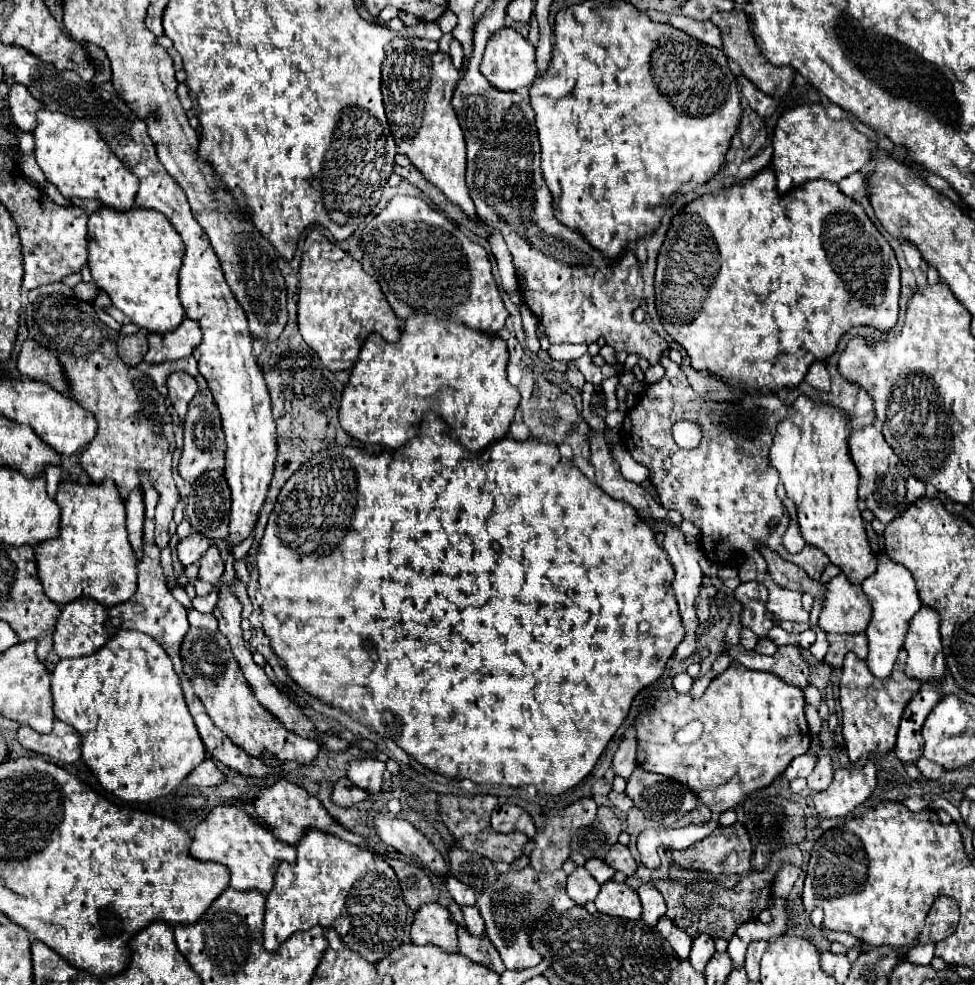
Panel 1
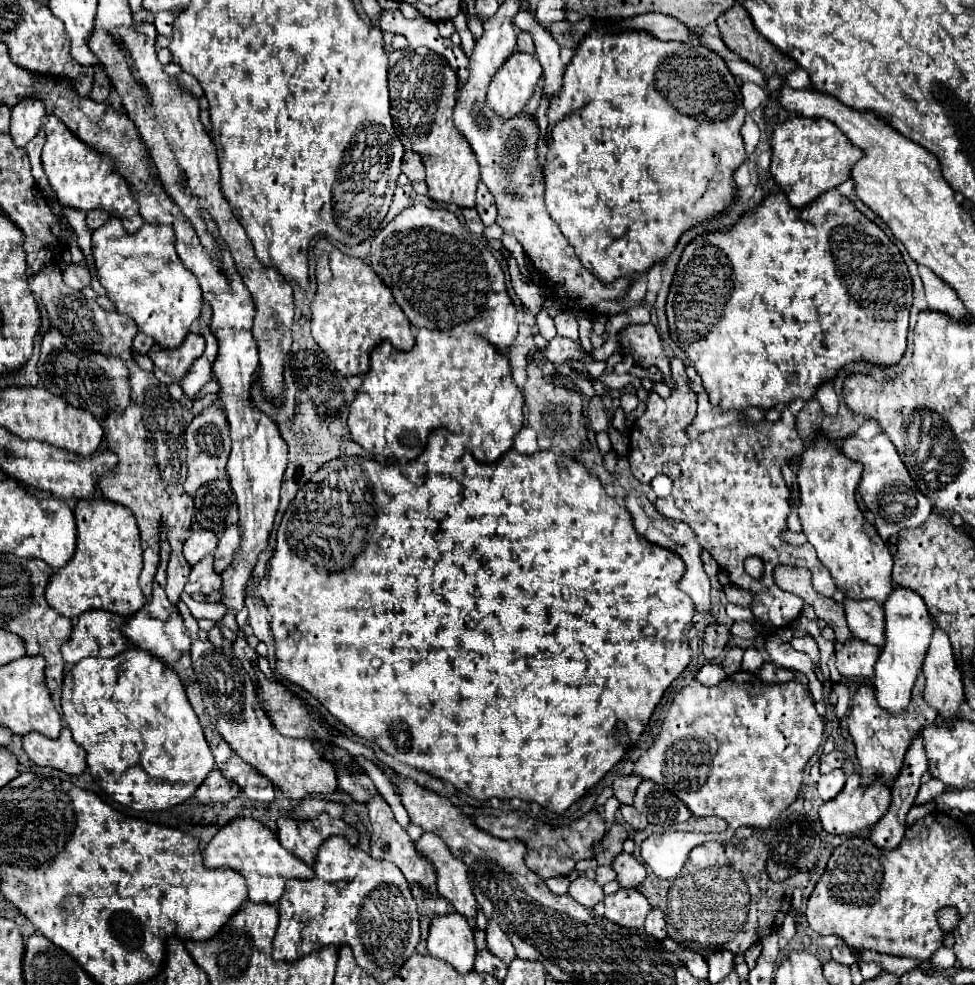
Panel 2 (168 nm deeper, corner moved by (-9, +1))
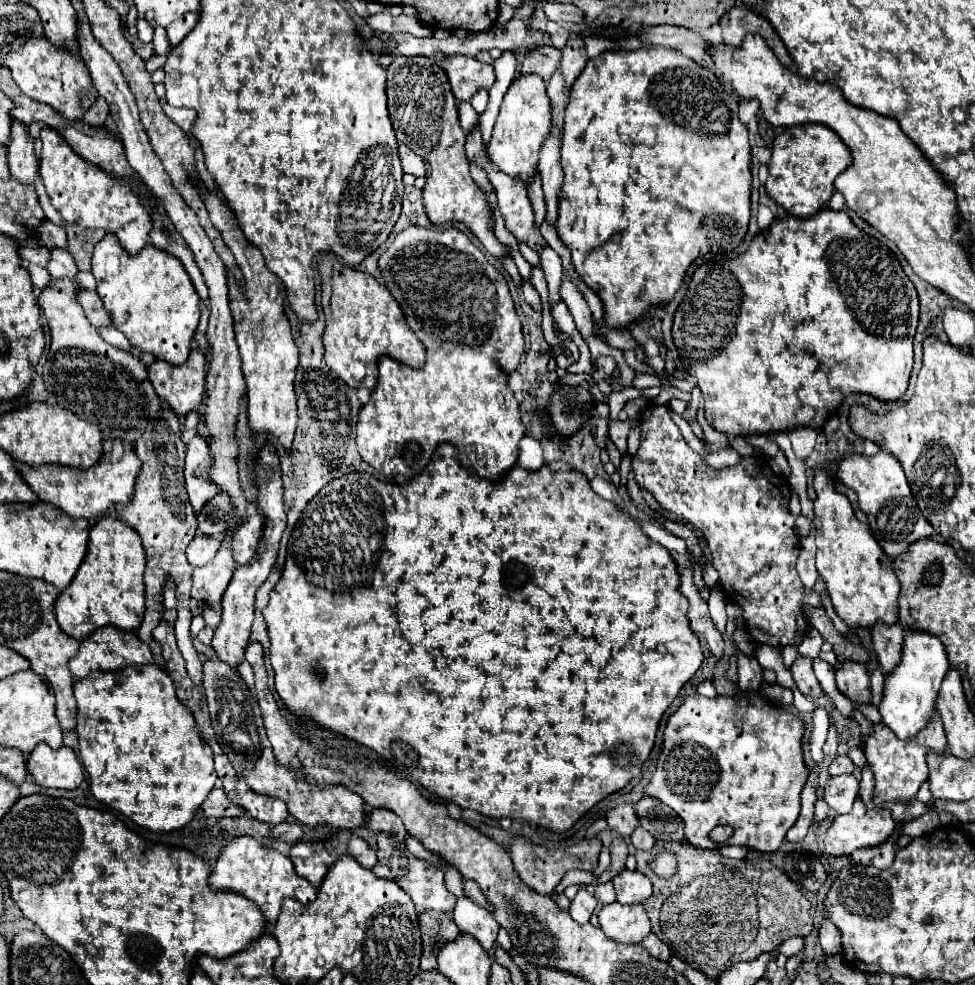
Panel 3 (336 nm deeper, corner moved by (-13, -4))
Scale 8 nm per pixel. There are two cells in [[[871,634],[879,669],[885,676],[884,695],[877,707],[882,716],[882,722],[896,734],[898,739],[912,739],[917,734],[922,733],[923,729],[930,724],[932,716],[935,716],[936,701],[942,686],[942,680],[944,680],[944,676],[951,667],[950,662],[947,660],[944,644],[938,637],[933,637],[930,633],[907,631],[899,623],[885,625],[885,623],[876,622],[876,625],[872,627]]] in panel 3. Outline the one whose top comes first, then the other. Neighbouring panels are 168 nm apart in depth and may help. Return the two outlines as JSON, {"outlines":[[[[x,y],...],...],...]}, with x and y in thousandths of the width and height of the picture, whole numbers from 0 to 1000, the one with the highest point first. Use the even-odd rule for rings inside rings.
{"outlines":[[[[898,631],[893,644],[902,679],[907,686],[910,686],[924,671],[929,640],[922,632],[908,635],[908,632]]],[[[930,641],[926,650],[925,667],[922,675],[918,676],[907,688],[907,702],[905,712],[902,715],[901,722],[905,727],[906,735],[910,736],[915,741],[921,750],[932,751],[946,744],[947,740],[954,735],[956,727],[959,727],[961,721],[960,712],[966,696],[966,690],[970,685],[974,676],[971,670],[968,654],[962,649],[957,647],[954,643],[945,641]]]]}

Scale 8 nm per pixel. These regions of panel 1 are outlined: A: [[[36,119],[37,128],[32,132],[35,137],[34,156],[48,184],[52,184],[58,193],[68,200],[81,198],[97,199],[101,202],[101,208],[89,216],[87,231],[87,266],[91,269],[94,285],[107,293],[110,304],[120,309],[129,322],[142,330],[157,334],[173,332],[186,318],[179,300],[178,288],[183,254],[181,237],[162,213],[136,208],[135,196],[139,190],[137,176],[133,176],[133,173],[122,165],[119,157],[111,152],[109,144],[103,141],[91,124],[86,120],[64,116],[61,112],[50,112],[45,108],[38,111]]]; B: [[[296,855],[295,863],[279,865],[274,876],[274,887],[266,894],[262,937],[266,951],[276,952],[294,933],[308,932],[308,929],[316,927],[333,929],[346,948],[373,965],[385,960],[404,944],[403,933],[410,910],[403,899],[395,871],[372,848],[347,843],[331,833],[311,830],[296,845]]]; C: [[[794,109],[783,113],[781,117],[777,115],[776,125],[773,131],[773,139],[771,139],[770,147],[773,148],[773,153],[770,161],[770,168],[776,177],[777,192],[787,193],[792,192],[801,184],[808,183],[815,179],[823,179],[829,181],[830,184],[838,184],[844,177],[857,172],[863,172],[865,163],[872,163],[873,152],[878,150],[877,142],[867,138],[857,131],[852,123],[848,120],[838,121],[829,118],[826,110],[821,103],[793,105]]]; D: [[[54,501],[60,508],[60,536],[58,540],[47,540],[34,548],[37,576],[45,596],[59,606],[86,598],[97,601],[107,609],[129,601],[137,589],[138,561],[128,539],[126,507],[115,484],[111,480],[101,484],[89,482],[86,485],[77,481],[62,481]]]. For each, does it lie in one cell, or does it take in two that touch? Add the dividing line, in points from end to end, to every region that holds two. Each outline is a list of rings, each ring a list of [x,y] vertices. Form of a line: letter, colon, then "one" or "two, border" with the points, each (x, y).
A: two, border (102, 206), (109, 206), (124, 211), (134, 206)
B: one
C: one
D: one

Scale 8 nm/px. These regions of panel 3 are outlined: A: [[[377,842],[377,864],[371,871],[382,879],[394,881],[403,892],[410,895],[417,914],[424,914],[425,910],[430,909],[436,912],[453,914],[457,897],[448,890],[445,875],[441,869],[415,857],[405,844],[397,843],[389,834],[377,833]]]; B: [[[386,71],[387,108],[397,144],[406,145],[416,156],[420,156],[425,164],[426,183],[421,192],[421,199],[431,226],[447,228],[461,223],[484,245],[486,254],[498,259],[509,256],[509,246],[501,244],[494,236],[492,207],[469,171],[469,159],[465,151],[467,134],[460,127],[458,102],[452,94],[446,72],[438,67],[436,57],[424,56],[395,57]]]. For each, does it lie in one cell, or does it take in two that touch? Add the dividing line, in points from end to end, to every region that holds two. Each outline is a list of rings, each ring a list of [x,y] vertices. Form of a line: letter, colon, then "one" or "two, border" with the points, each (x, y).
A: one
B: one

